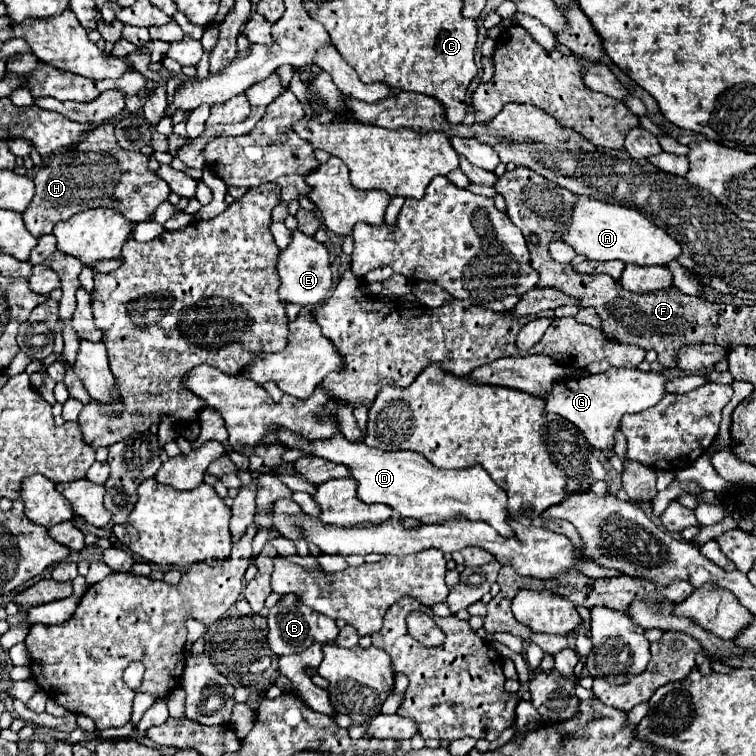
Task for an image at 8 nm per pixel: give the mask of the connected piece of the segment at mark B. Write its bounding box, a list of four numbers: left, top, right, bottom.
[268,595,338,657]

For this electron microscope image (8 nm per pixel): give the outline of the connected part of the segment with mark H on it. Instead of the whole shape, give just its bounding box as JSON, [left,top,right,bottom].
[24,123,170,237]

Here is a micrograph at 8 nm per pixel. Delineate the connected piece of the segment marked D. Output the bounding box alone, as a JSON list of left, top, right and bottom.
[262,427,512,535]

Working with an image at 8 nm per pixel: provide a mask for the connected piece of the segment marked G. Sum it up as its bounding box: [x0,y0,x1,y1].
[544,369,666,449]

